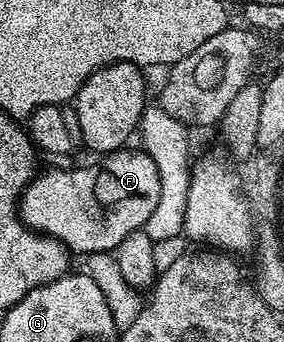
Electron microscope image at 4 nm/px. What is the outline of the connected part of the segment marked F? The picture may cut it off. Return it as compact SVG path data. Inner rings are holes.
M122 148L88 168L54 168L37 173L19 201L23 223L60 241L71 253L111 253L128 234L145 227L160 200L156 164L144 150L137 151Z

